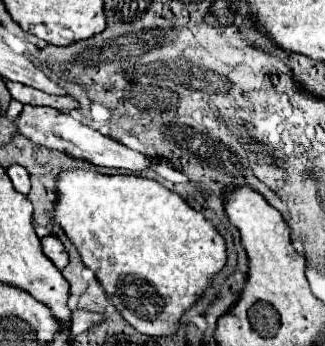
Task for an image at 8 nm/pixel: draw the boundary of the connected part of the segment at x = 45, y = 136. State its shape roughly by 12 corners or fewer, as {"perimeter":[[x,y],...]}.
{"perimeter":[[24,105],[18,131],[30,141],[142,173],[152,157],[72,115]]}

